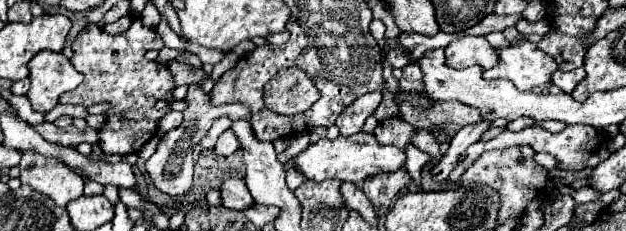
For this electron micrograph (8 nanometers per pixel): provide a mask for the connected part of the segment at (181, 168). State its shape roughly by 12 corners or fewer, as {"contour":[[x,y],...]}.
{"contour":[[189,84],[183,124],[161,138],[145,164],[155,188],[189,192],[193,148],[219,116],[251,118],[249,108],[213,108]]}

